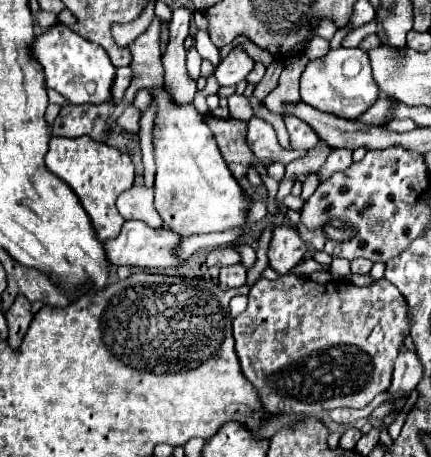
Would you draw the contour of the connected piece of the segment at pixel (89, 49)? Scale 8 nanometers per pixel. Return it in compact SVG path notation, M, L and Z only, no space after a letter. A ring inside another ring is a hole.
M57 21L53 27L35 37L29 51L43 67L45 85L61 93L69 103L101 103L111 99L109 89L115 77L115 67L111 65L109 55L101 45L83 39L71 27Z

